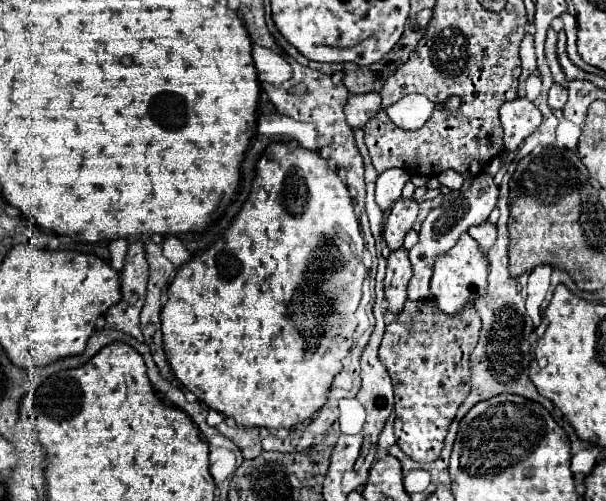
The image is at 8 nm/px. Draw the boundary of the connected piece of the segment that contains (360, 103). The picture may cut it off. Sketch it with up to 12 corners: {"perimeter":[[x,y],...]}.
{"perimeter":[[351,96],[345,104],[349,126],[363,128],[381,106],[381,96]]}

